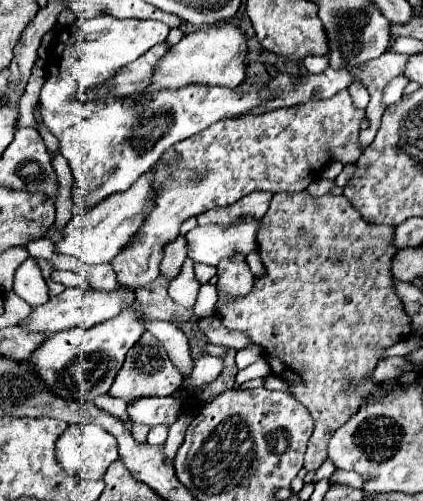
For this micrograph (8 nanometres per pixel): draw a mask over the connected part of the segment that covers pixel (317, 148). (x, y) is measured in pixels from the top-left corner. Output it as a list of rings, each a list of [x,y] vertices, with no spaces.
[[[343,89],[327,101],[311,99],[303,105],[283,107],[283,109],[267,111],[263,115],[243,115],[243,117],[223,119],[217,121],[215,125],[209,125],[195,137],[175,143],[171,149],[167,149],[167,153],[159,161],[159,169],[155,177],[155,187],[157,187],[155,207],[147,215],[137,241],[111,261],[119,283],[125,287],[139,289],[155,281],[159,277],[159,265],[163,259],[165,245],[175,241],[175,237],[179,235],[179,227],[187,217],[195,217],[207,209],[213,209],[215,205],[217,207],[231,205],[253,191],[271,191],[271,193],[305,191],[307,185],[321,175],[327,163],[331,161],[341,161],[343,165],[351,161],[355,163],[361,157],[359,125],[363,119],[365,119],[365,109],[355,109],[349,91]]]

